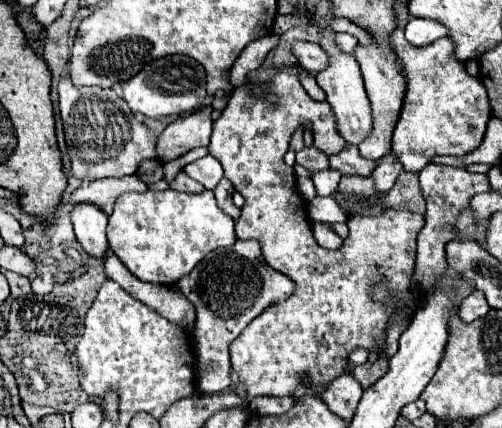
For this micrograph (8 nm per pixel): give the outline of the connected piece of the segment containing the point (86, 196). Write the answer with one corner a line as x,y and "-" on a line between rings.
121,177
121,179
97,179
97,181
89,181
83,183
79,189
75,189
67,201
67,207
73,209
79,203
91,203
95,207
99,207
105,215
111,215
113,203
115,199
123,193
123,191
139,191
145,193
147,185
137,177

